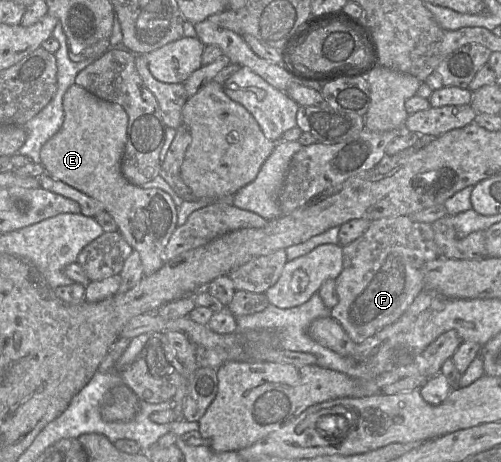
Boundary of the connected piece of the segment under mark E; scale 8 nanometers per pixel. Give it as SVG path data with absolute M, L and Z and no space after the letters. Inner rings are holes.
M76 84L65 92L63 110L61 129L40 149L45 172L99 201L104 211L113 217L118 232L139 253L144 275L154 274L166 262L164 251L178 226L178 207L165 191L144 189L123 176L121 162L128 125L126 111L122 106L99 99Z

